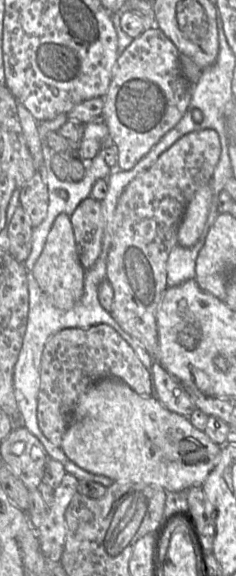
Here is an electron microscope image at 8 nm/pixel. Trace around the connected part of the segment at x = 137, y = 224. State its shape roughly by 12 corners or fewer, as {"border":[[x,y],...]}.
{"border":[[215,130],[183,135],[130,181],[106,261],[110,314],[154,361],[166,262]]}

